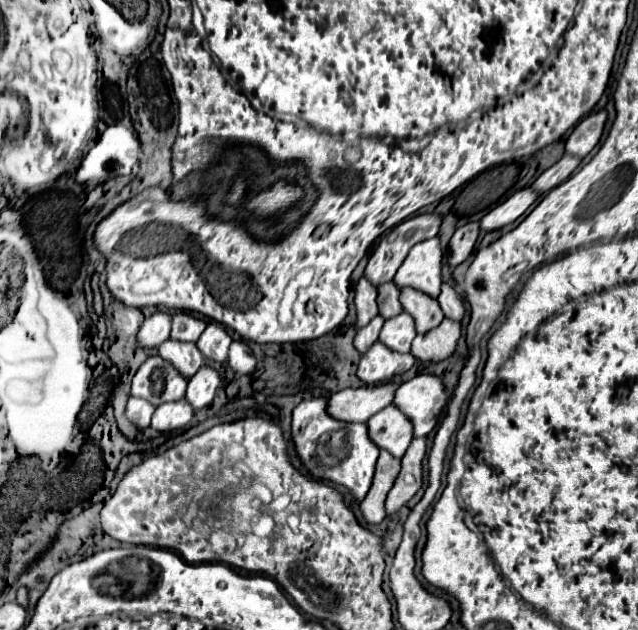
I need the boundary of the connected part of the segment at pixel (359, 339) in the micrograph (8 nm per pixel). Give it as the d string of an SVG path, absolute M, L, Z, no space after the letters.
M381 315L373 317L373 321L369 321L369 325L361 327L357 331L357 337L355 337L355 349L359 353L365 353L377 339L379 339L379 333L381 333L381 327L383 327L385 319Z

